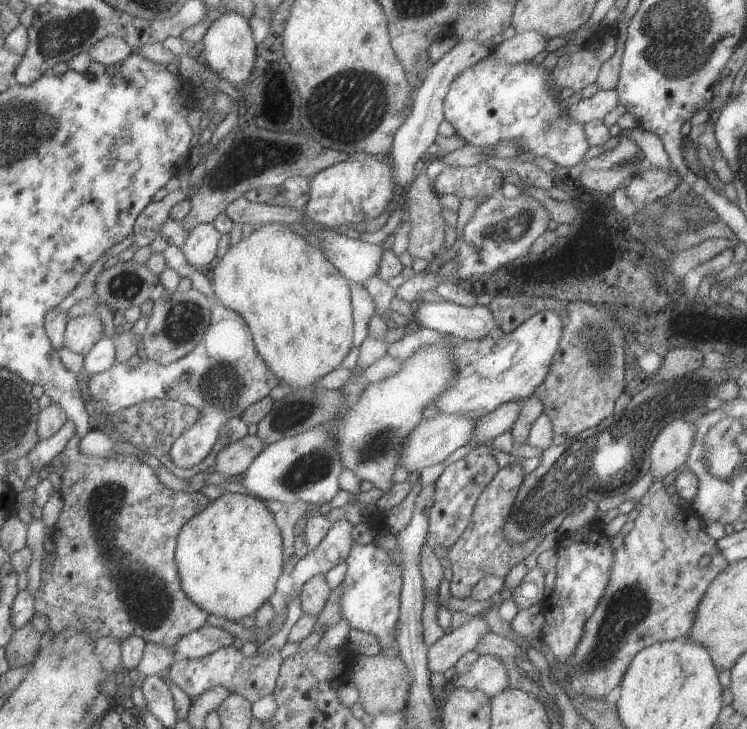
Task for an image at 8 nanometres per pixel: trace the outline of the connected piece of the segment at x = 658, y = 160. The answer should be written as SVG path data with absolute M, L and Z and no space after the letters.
M641 126L634 129L623 129L619 134L621 137L627 137L635 146L639 147L642 161L664 171L672 170L671 161L656 134Z

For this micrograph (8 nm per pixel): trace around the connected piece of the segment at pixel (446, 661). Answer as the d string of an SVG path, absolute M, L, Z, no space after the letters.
M483 613L469 617L467 624L441 636L427 649L426 663L431 673L445 672L467 651L475 650L478 638L489 631L481 615Z

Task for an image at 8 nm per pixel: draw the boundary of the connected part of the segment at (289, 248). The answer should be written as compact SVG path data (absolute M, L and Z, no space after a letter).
M267 223L260 229L251 233L244 240L240 240L237 244L231 245L227 253L217 261L211 268L213 271L212 288L214 296L217 297L221 304L228 309L234 310L245 318L251 327L256 347L265 364L277 375L283 386L291 387L293 390L313 389L317 387L325 375L331 374L335 368L349 356L352 352L351 346L354 346L354 306L352 303L352 286L351 281L333 264L332 260L327 258L325 250L322 247L309 244L305 239L306 233L302 228L297 227L293 232L291 228L284 226L283 223Z

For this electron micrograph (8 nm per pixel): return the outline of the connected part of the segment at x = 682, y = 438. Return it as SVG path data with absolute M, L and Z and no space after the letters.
M681 418L669 421L655 435L649 447L648 468L654 479L661 479L683 466L693 435L694 424L683 422Z

